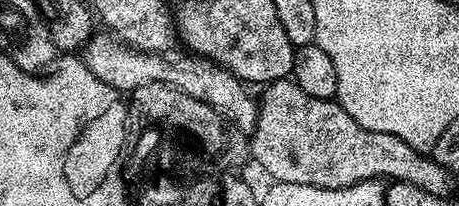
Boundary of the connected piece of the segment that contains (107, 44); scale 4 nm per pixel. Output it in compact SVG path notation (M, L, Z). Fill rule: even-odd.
M114 36L107 38L92 37L91 41L81 50L81 61L87 65L89 72L97 76L105 84L120 92L130 92L141 88L141 84L153 84L164 82L189 96L193 100L201 100L201 104L209 104L213 112L223 117L228 126L239 130L248 136L255 132L255 115L257 102L246 85L235 78L225 68L221 68L216 62L210 62L207 58L200 58L190 52L182 52L176 58L167 58L166 53L146 54L140 50L133 50L120 42Z

